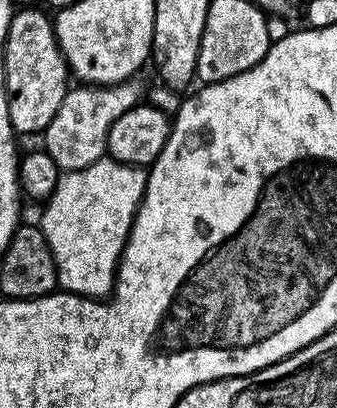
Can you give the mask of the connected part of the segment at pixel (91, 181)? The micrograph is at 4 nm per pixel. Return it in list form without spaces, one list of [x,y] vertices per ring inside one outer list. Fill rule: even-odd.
[[[108,156],[82,170],[66,170],[58,177],[55,192],[44,203],[39,225],[57,265],[57,285],[70,294],[104,300],[117,283],[117,265],[133,227],[139,204],[143,200],[147,174],[140,166],[128,166]]]

